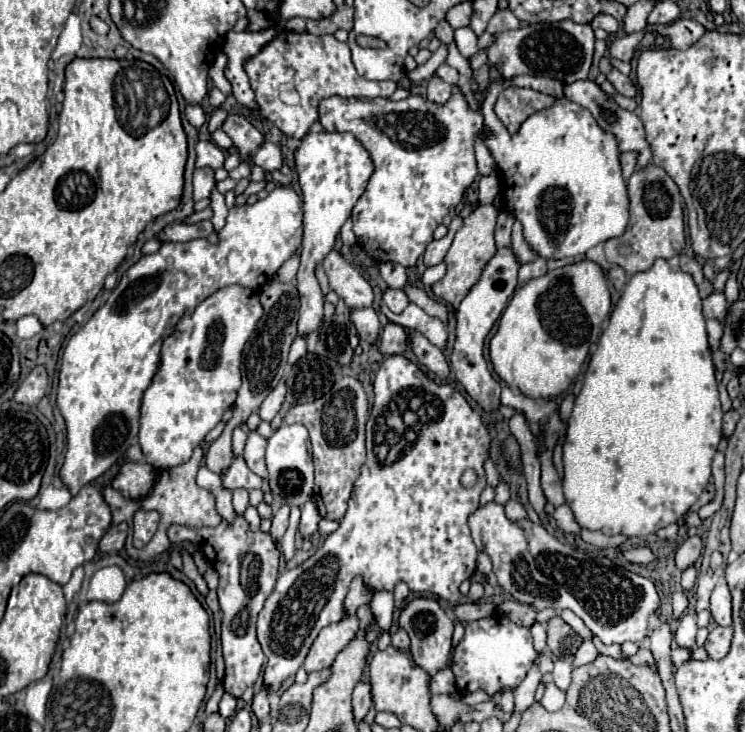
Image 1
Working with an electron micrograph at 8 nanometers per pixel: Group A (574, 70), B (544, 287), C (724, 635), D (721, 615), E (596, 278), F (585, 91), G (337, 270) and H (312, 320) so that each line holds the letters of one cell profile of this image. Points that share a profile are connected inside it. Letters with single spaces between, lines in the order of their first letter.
A
B E
C
D
F
G
H

